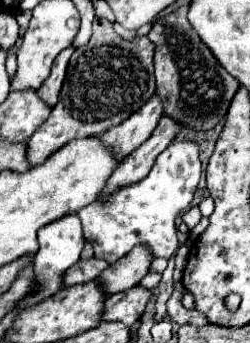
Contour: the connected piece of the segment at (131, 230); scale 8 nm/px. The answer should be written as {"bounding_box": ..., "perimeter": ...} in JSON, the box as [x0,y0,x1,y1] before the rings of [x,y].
{"bounding_box":[77,142,201,264],"perimeter":[[[175,142],[157,158],[149,176],[141,182],[117,190],[109,202],[91,202],[77,214],[83,222],[83,236],[93,246],[95,256],[113,264],[135,246],[149,246],[153,258],[169,258],[177,250],[175,218],[191,206],[201,178],[199,148],[195,142]]]}

